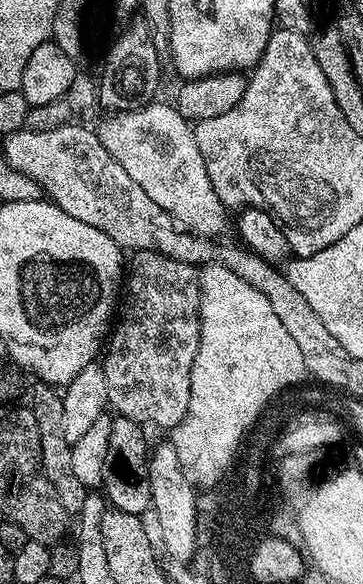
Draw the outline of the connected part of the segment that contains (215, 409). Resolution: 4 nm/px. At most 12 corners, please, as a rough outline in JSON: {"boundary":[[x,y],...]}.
{"boundary":[[199,275],[190,405],[170,433],[216,480],[268,394],[308,372],[262,291]]}

